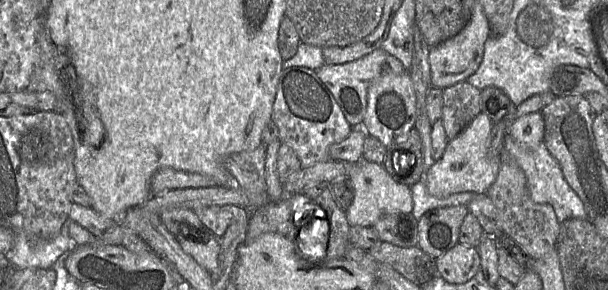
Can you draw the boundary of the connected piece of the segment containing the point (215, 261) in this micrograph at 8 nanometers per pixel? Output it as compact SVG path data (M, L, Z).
M186 232L175 237L184 252L192 256L201 267L209 273L217 272L219 267L220 237L209 233L209 239L206 242L199 242L196 239L189 238L189 234Z

